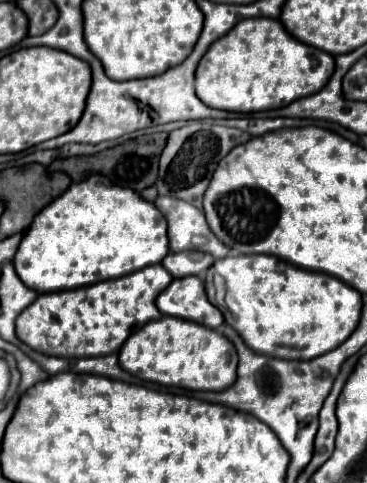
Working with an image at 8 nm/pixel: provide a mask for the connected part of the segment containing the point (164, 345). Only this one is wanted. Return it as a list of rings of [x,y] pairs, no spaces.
[[[163,316],[155,322],[147,322],[147,326],[127,338],[119,352],[119,366],[145,382],[181,386],[187,390],[223,390],[237,378],[237,352],[217,330]]]

